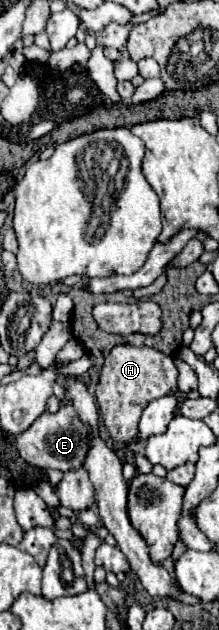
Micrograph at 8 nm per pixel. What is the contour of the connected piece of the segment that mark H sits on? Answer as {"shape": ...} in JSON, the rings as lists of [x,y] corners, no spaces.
{"shape":[[[132,344],[114,346],[104,360],[100,382],[96,386],[96,400],[110,438],[126,446],[138,442],[138,422],[144,408],[152,400],[176,390],[176,382],[178,368],[172,356],[166,356],[164,352],[150,346],[132,346]]]}

